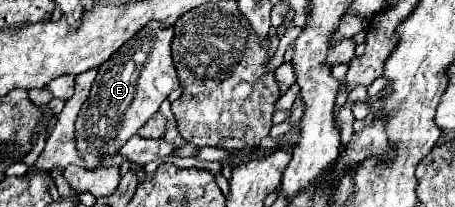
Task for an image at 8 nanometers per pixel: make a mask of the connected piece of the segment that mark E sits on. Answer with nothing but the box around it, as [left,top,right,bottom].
[76,21,180,169]

